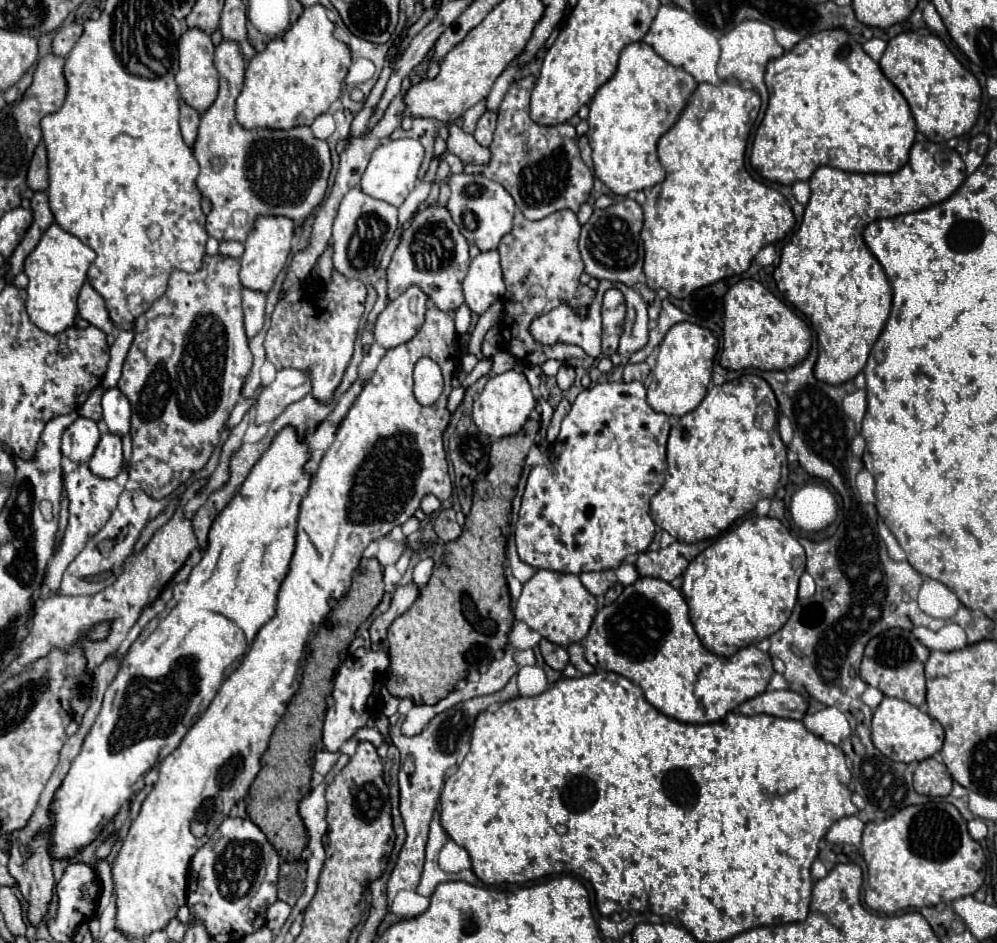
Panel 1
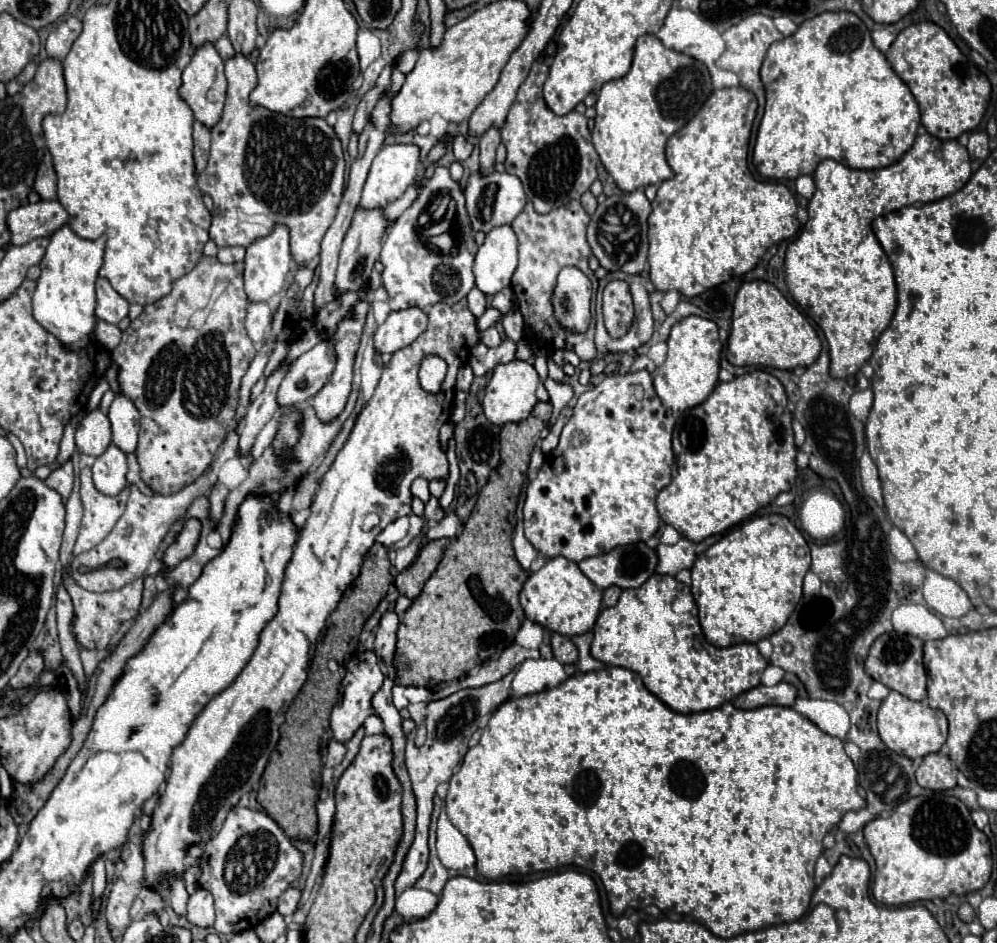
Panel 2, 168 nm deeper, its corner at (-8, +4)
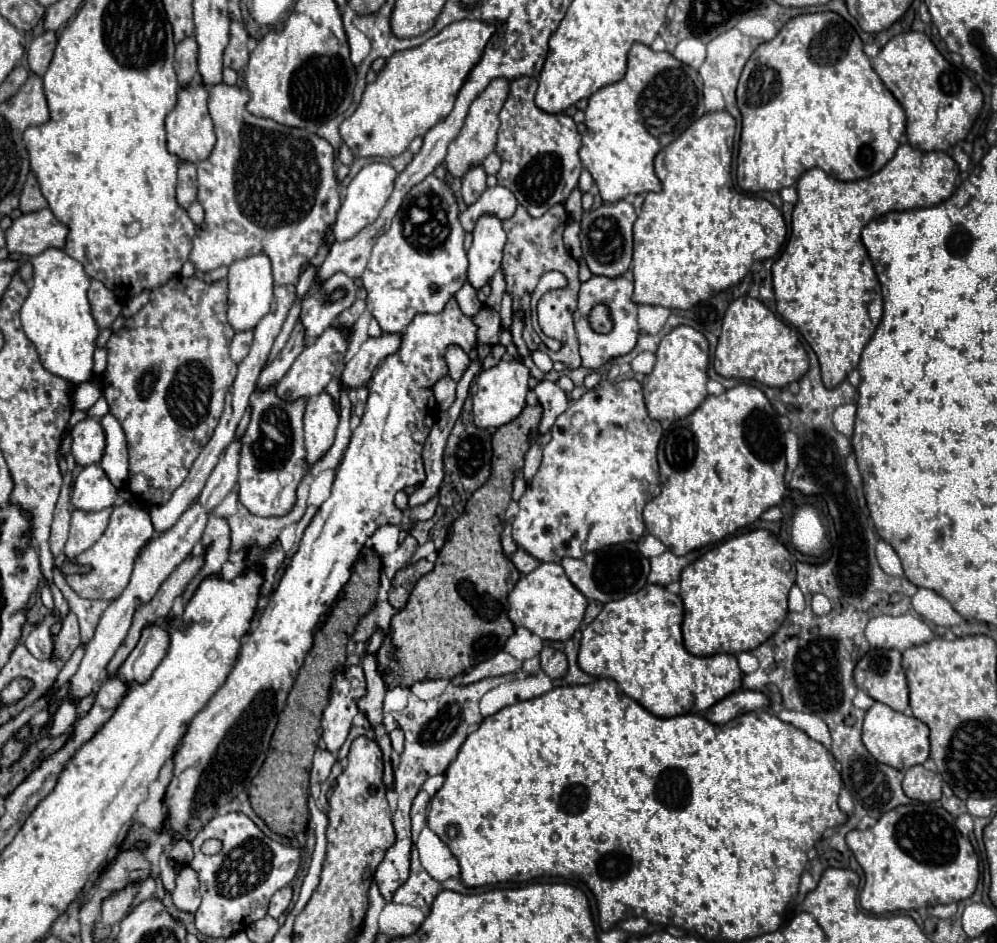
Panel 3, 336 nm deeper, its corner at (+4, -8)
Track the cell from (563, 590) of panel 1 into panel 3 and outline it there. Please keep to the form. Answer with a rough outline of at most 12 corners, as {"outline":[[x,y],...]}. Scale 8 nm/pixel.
{"outline":[[540,563],[508,597],[508,617],[568,641],[588,599],[560,563]]}

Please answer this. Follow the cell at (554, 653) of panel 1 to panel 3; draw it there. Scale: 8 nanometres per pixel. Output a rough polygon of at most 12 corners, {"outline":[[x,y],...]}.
{"outline":[[544,647],[542,671],[558,679],[566,675],[568,661],[562,651]]}

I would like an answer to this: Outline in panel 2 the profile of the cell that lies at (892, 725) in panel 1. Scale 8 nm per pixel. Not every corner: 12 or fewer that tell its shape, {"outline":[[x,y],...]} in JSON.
{"outline":[[896,691],[882,701],[878,733],[904,757],[942,749],[942,711]]}

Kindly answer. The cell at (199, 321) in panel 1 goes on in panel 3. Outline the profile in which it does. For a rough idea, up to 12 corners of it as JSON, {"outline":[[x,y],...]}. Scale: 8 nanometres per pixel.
{"outline":[[174,275],[108,339],[128,489],[162,505],[238,365],[228,281]]}

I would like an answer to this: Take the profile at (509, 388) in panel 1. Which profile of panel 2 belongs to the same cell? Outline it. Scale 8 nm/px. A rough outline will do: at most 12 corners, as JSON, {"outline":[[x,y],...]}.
{"outline":[[532,363],[494,369],[482,401],[494,425],[524,421],[536,399]]}

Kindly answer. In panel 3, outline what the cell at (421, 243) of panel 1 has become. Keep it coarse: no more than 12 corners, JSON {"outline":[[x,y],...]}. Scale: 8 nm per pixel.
{"outline":[[428,175],[362,275],[384,333],[466,281],[452,189]]}

